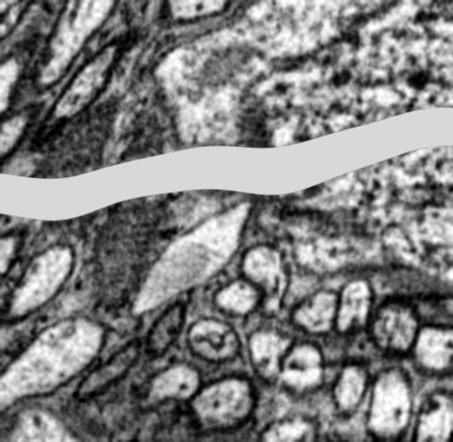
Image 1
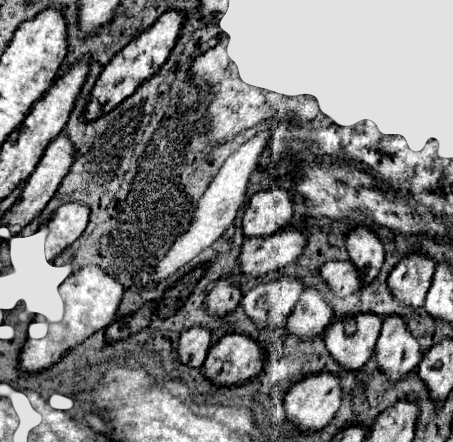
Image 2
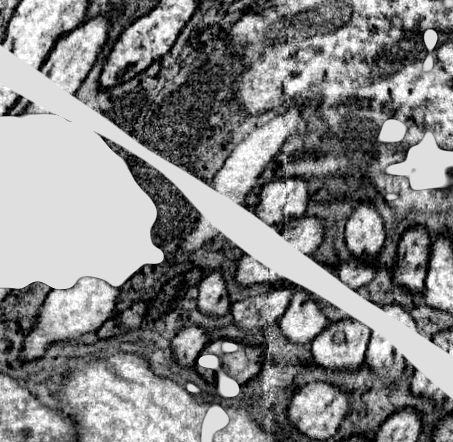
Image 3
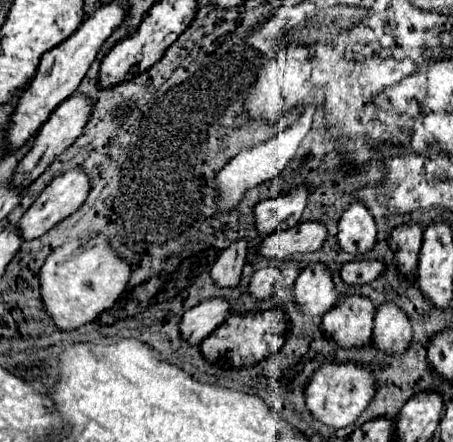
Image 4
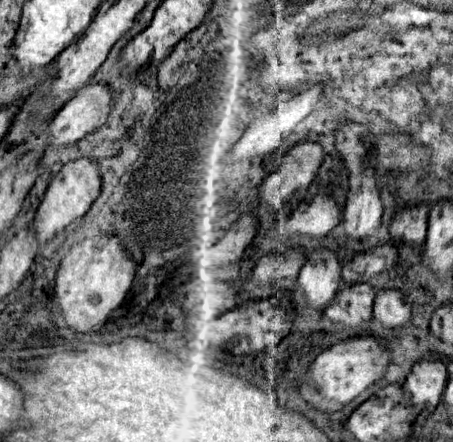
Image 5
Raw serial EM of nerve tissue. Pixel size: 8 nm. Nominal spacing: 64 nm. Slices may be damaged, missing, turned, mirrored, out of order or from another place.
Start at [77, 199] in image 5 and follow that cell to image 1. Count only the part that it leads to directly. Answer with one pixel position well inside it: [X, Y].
[42, 281]

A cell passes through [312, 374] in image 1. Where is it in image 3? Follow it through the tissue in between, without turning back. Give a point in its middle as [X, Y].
[304, 322]

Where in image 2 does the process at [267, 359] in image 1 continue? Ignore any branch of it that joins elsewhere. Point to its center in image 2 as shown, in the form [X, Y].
[271, 303]

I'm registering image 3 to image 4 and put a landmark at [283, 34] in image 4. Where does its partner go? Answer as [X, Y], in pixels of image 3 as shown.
[285, 25]

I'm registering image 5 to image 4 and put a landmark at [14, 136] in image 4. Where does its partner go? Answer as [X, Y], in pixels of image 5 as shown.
[16, 134]

